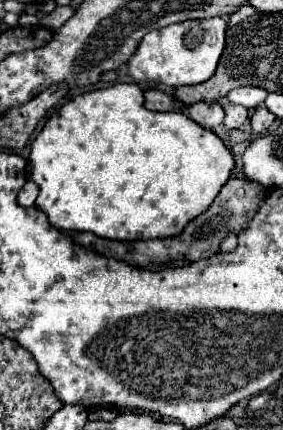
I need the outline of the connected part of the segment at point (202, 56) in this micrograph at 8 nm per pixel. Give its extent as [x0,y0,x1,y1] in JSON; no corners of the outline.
[127,17,227,87]

